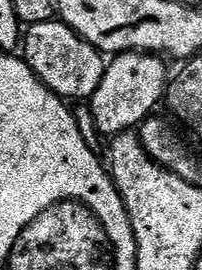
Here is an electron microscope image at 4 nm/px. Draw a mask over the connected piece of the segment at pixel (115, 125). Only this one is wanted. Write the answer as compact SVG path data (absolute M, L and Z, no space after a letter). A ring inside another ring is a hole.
M120 53L110 58L104 68L101 87L89 99L96 127L104 138L134 130L152 116L165 97L169 84L168 62L153 53Z

